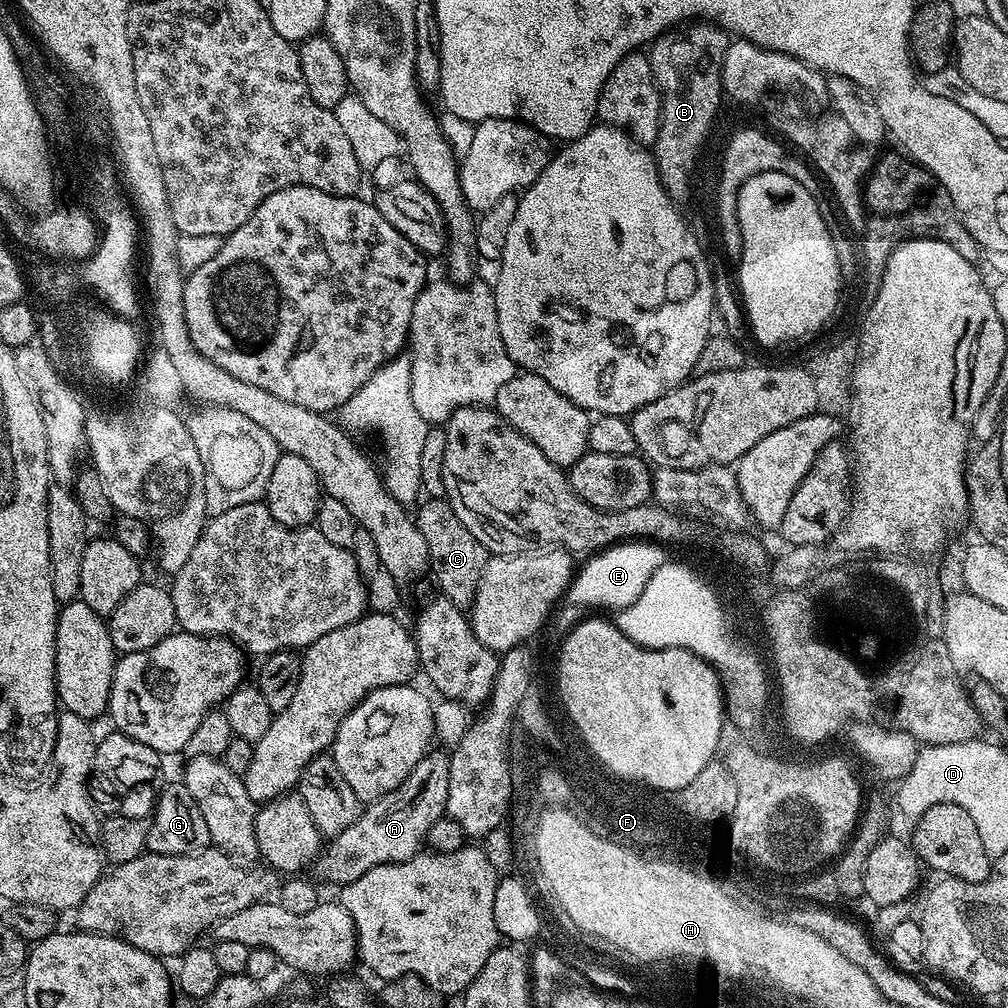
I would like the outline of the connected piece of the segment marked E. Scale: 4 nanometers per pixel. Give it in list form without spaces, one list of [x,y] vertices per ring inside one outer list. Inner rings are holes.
[[[647,541],[621,542],[591,555],[580,570],[573,575],[566,600],[582,608],[612,608],[614,612],[636,602],[644,592],[654,572],[667,563],[667,552],[661,545]]]

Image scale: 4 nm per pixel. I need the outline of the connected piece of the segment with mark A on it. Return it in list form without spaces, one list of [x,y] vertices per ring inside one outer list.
[[[444,750],[439,751],[425,752],[418,762],[418,766],[414,766],[414,770],[410,770],[408,777],[398,787],[390,790],[390,794],[371,801],[361,811],[358,822],[354,822],[354,826],[346,826],[346,830],[342,830],[342,834],[331,837],[323,845],[320,855],[316,858],[316,863],[310,868],[310,872],[313,872],[311,875],[317,881],[325,880],[328,884],[343,886],[362,878],[362,874],[366,874],[366,870],[374,870],[374,866],[406,862],[422,851],[428,839],[430,826],[434,826],[434,822],[438,822],[438,818],[442,818],[448,811],[446,798],[450,790],[449,753]]]

